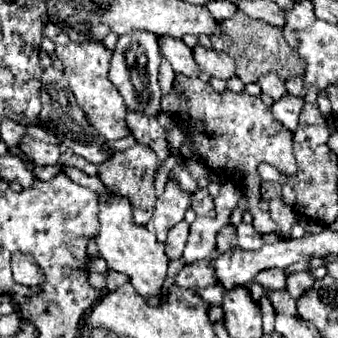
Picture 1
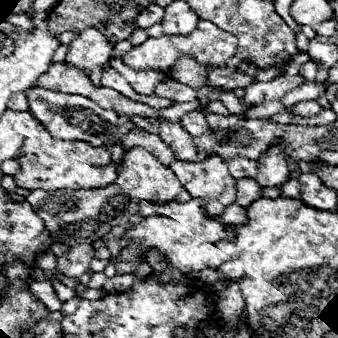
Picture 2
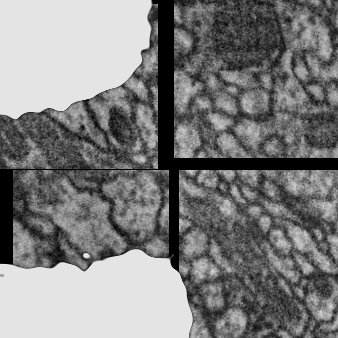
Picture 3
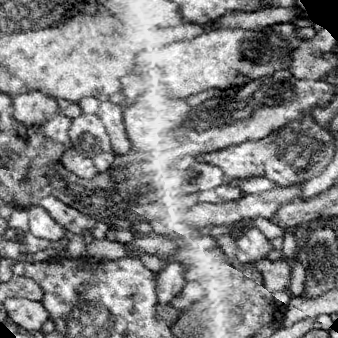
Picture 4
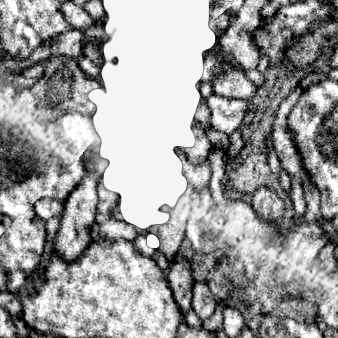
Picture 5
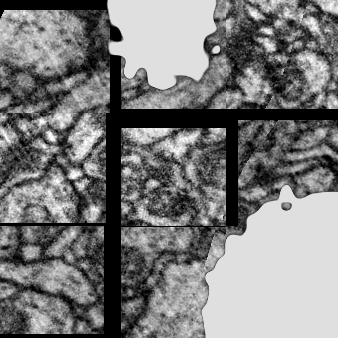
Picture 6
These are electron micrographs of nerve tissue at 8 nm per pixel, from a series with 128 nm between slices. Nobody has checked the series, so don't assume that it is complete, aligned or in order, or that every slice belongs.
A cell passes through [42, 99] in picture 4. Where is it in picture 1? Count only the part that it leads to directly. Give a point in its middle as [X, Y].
[238, 268]

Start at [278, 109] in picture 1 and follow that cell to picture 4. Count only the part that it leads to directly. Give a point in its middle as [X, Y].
[168, 282]

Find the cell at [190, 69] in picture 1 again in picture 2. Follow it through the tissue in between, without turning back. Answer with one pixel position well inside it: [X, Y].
[71, 79]

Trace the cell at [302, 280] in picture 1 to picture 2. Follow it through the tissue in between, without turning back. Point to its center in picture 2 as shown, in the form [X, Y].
[306, 109]

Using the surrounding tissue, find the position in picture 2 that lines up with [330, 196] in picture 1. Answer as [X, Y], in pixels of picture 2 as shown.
[275, 28]

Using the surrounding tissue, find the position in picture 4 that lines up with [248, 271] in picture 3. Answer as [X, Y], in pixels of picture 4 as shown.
[28, 168]

